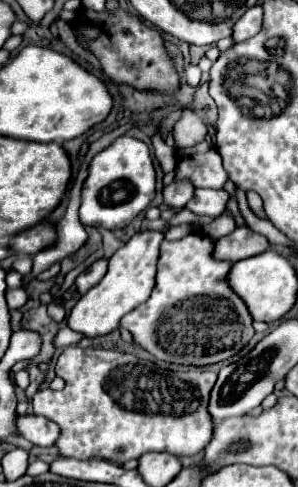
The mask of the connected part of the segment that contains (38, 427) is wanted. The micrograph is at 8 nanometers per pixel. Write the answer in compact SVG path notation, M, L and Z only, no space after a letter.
M37 415L19 417L17 419L17 429L19 429L21 437L29 439L31 443L35 443L39 447L51 447L59 439L57 423L53 423L45 417L37 417Z

